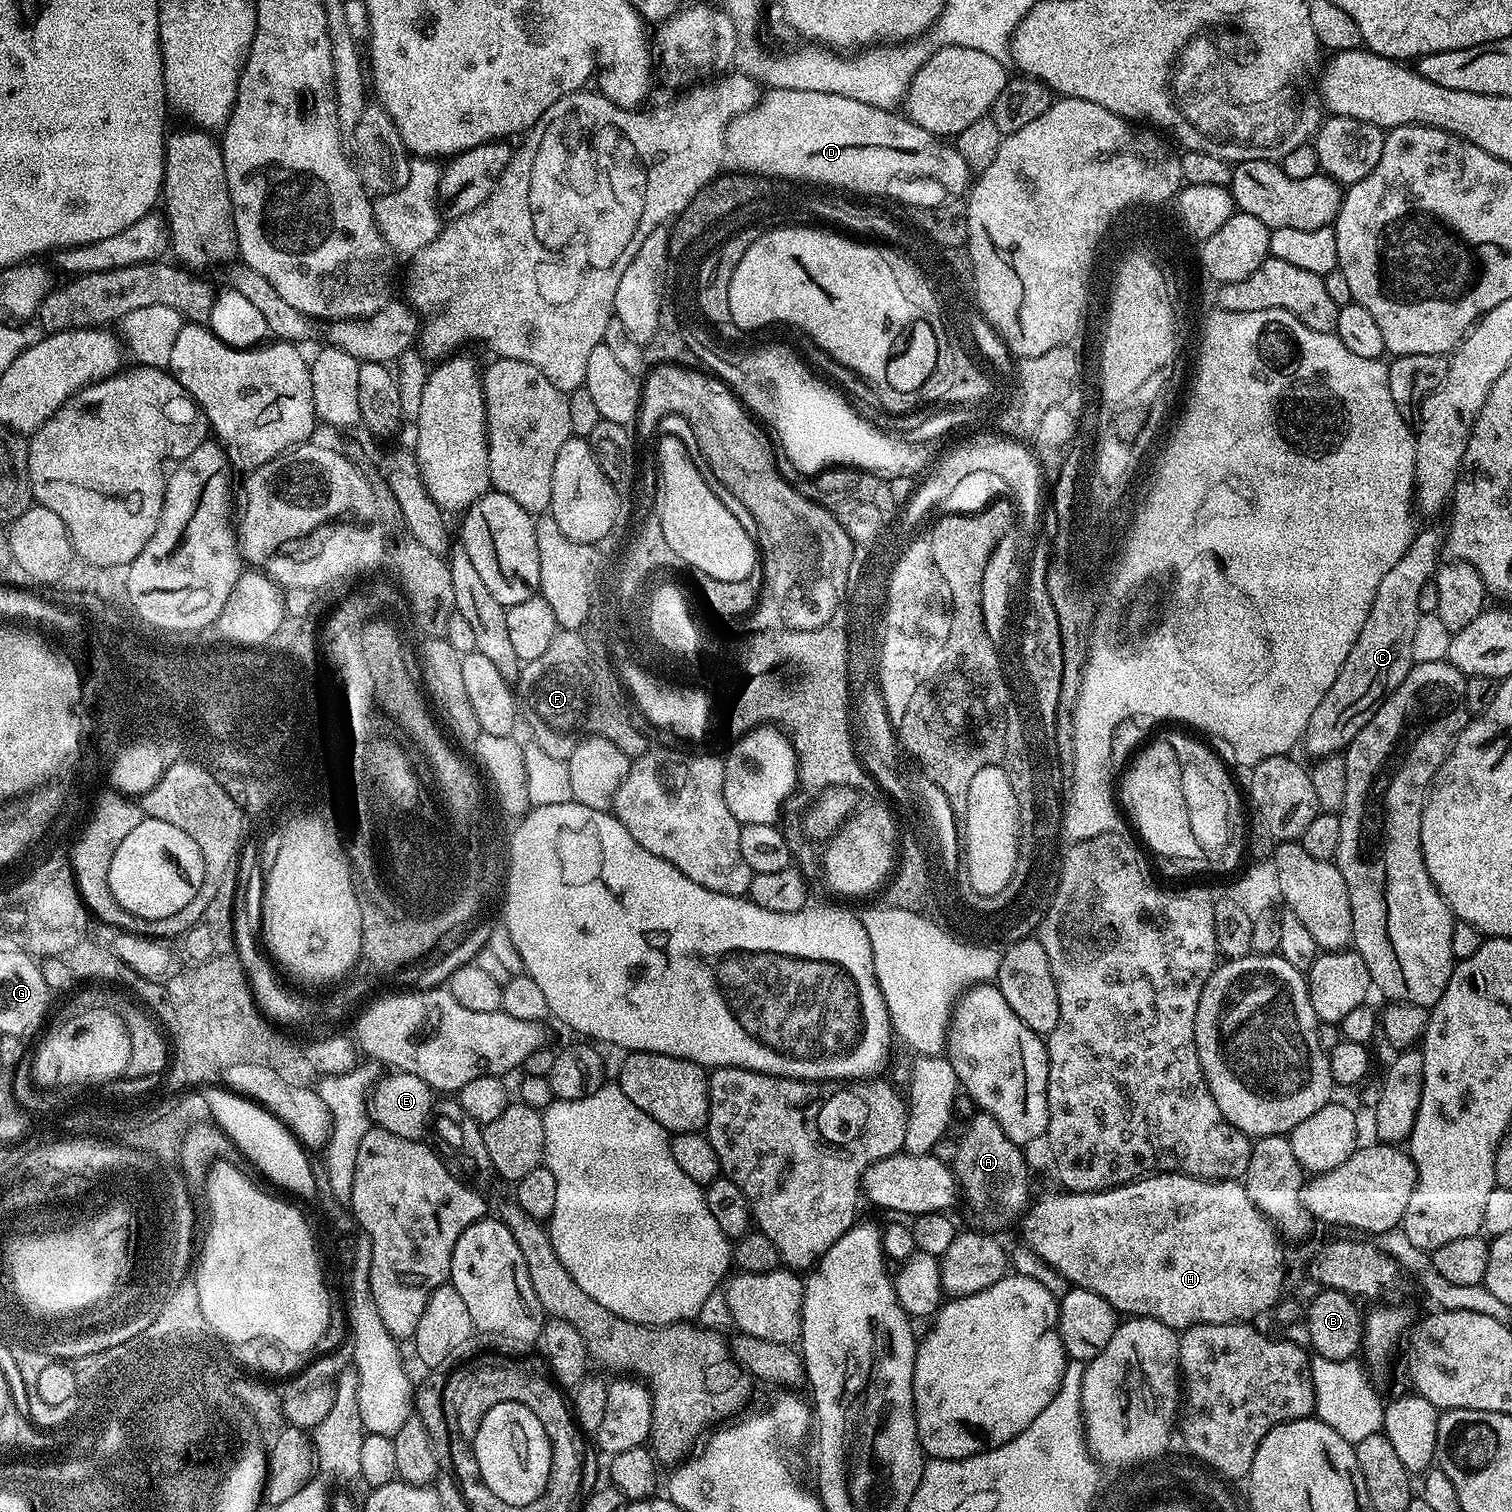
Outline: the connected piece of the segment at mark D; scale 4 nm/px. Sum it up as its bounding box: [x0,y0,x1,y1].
[724,88,974,198]

